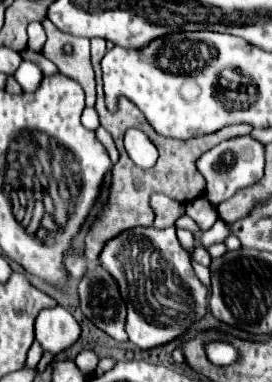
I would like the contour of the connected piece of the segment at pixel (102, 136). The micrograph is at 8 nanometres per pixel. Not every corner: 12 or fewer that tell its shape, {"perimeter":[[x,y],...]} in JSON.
{"perimeter":[[101,126],[95,130],[97,140],[107,148],[111,162],[117,162],[119,152],[111,134]]}

